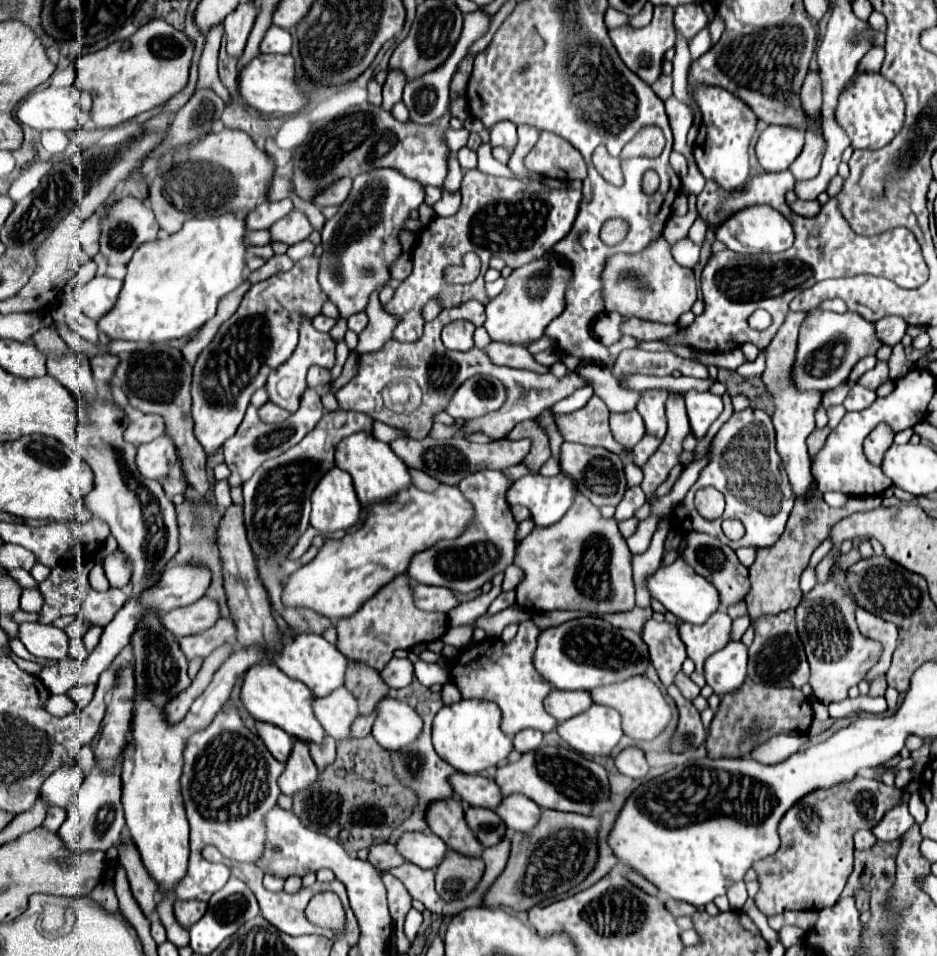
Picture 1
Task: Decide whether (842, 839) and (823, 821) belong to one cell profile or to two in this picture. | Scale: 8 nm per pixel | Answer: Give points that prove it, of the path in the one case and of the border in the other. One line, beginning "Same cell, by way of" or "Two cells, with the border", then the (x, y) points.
Same cell, by way of (827, 835)

